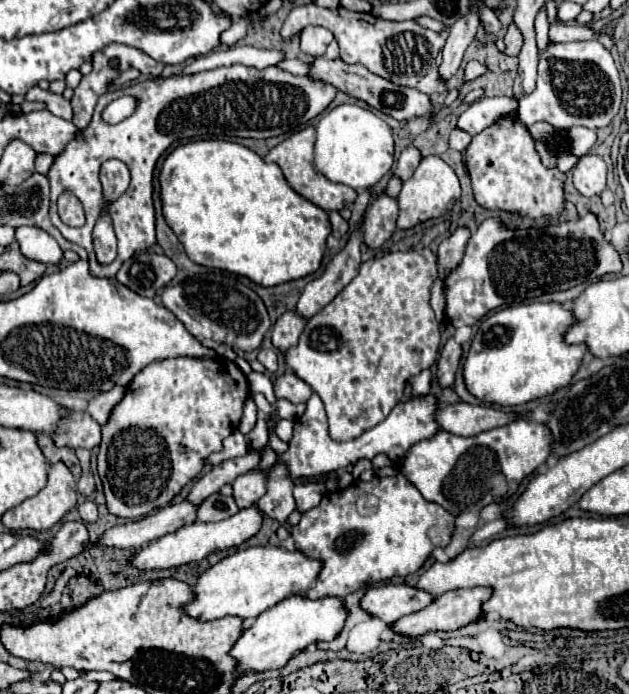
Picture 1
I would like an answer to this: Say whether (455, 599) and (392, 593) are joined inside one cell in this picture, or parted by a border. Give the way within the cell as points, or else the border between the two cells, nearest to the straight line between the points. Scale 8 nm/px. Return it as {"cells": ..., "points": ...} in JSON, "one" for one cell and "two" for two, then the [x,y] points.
{"cells":"two","points":[[392,626],[400,618],[430,606],[434,602],[435,597]]}

